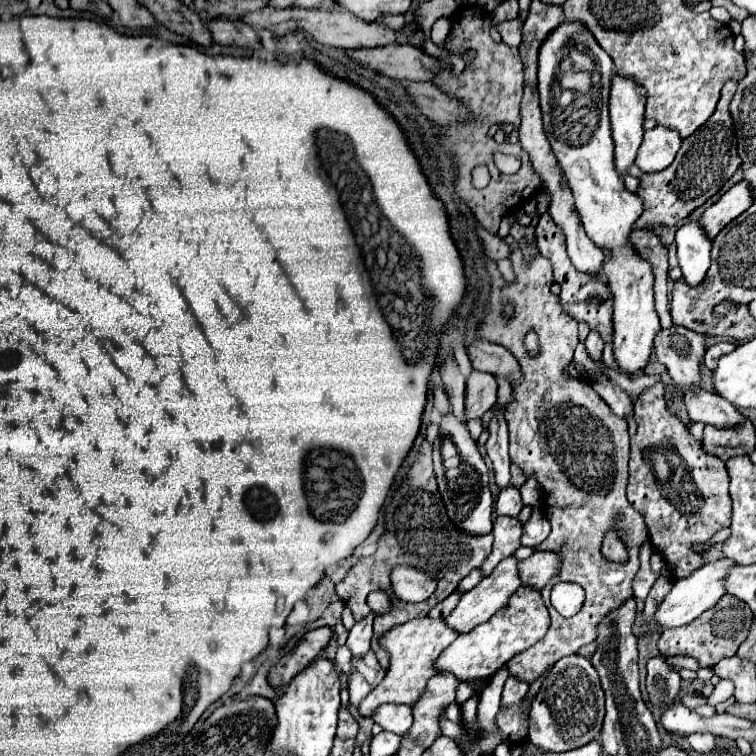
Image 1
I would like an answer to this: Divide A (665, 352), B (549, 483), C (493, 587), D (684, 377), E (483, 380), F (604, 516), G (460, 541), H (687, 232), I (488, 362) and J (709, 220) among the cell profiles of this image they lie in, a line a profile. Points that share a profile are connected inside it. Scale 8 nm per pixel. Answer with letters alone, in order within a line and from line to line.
A D
B F
C
E
G
H
I
J

